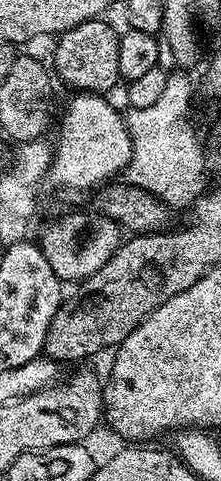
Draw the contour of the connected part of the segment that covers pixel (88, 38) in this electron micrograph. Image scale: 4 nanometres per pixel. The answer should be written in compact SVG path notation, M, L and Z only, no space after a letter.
M103 17L91 18L89 22L78 24L55 39L56 51L52 54L53 63L51 62L55 77L59 81L61 78L66 85L73 86L73 91L104 96L109 93L107 90L121 85L118 68L120 34L110 23L104 21Z

